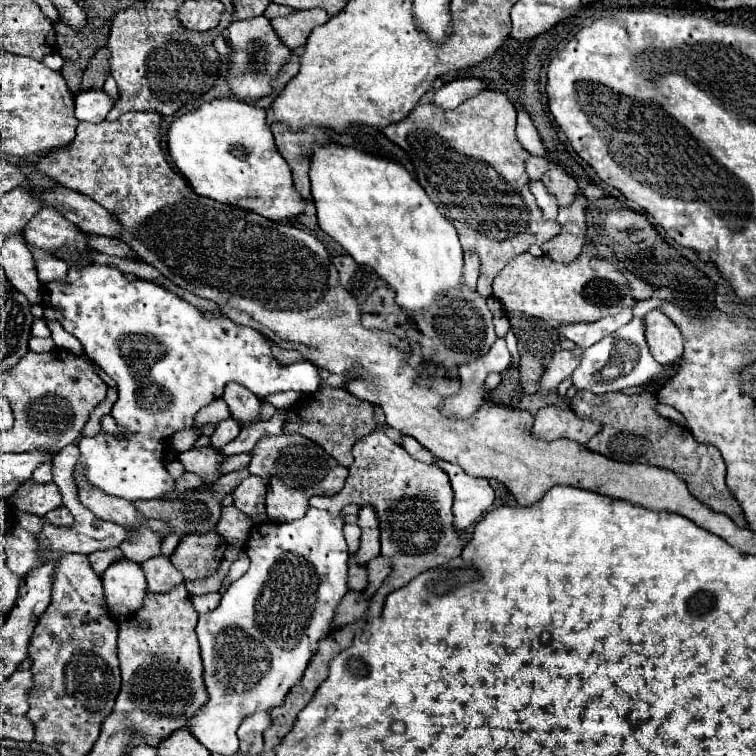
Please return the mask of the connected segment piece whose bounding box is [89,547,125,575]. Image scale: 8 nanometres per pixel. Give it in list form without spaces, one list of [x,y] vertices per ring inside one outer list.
[[[105,549],[105,551],[95,551],[95,553],[91,553],[89,555],[89,563],[91,563],[91,567],[99,573],[99,575],[103,575],[105,573],[105,569],[111,565],[111,563],[117,563],[117,561],[121,561],[121,559],[125,559],[123,557],[123,553],[121,553],[121,549]]]

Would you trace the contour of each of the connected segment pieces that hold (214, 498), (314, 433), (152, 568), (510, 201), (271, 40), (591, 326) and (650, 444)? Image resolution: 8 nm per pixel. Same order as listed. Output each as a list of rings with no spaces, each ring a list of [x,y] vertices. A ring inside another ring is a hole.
[[[247,469],[223,475],[219,481],[205,485],[205,489],[189,489],[185,493],[181,493],[181,497],[177,499],[153,499],[153,501],[135,501],[137,511],[147,517],[147,519],[159,519],[165,521],[165,525],[177,535],[177,537],[185,537],[191,533],[209,533],[215,529],[219,517],[221,517],[221,499],[231,493],[245,477],[249,475]]]
[[[325,387],[317,393],[313,393],[311,397],[297,401],[289,409],[285,429],[289,429],[289,433],[301,433],[307,439],[319,443],[327,451],[327,455],[331,455],[339,465],[349,467],[353,463],[351,449],[353,449],[355,441],[375,431],[373,405],[357,399],[355,395],[351,395],[343,389]]]
[[[165,555],[151,557],[141,567],[145,571],[151,593],[169,593],[173,587],[185,583],[185,577],[177,571],[177,567]]]
[[[485,89],[479,95],[463,101],[457,109],[445,111],[427,103],[419,103],[405,119],[383,127],[383,133],[397,143],[409,157],[413,157],[415,173],[419,183],[423,183],[427,195],[437,205],[439,213],[453,223],[457,229],[463,251],[477,251],[481,261],[477,291],[483,297],[491,297],[491,283],[497,273],[517,255],[525,253],[533,243],[543,245],[545,241],[557,237],[561,233],[561,225],[557,221],[547,221],[543,211],[537,207],[535,197],[531,195],[527,183],[529,177],[525,173],[525,149],[517,141],[517,111],[511,101],[499,91]]]
[[[261,15],[261,17],[251,17],[245,21],[233,21],[221,35],[231,47],[229,71],[227,71],[227,83],[229,83],[231,93],[237,99],[247,101],[247,103],[255,103],[261,97],[271,95],[273,81],[279,69],[285,65],[285,59],[289,59],[291,51],[275,35],[269,19]]]
[[[627,307],[617,315],[609,315],[603,317],[595,323],[577,323],[577,325],[563,325],[557,331],[561,335],[565,335],[567,339],[571,339],[573,343],[577,343],[579,347],[589,347],[593,343],[597,343],[599,339],[603,339],[609,331],[617,331],[619,327],[623,327],[629,319],[633,317],[633,309]]]
[[[577,391],[575,399],[571,399],[571,409],[575,411],[577,417],[601,425],[601,431],[585,445],[589,451],[601,453],[613,461],[649,463],[653,467],[669,469],[681,475],[683,481],[687,481],[687,489],[693,493],[693,497],[701,499],[701,503],[707,505],[711,511],[731,517],[731,521],[739,527],[747,527],[747,521],[743,517],[737,499],[731,495],[731,491],[725,485],[725,463],[721,461],[719,449],[697,443],[685,427],[657,415],[655,405],[657,399],[649,393],[593,395],[593,393]]]

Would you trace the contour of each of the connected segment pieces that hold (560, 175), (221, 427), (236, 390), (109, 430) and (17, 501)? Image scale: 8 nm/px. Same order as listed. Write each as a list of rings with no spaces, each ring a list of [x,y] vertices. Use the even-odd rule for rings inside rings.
[[[555,167],[543,175],[545,187],[559,199],[559,207],[571,205],[573,197],[577,195],[577,181],[573,175],[569,175],[565,169]]]
[[[227,419],[227,421],[221,421],[217,425],[217,431],[211,435],[211,447],[215,449],[221,449],[223,445],[227,445],[229,441],[233,441],[237,435],[239,435],[239,425],[233,421],[233,419]]]
[[[229,383],[227,405],[229,405],[231,417],[239,421],[239,425],[249,425],[249,421],[257,421],[257,405],[261,405],[261,399],[253,395],[245,385]]]
[[[111,415],[101,417],[101,431],[107,433],[107,435],[113,435],[113,437],[121,435],[121,427],[117,425],[117,421],[115,421]]]
[[[29,481],[25,485],[21,485],[21,489],[17,489],[15,495],[8,499],[8,502],[19,509],[19,511],[27,511],[33,515],[47,515],[53,509],[63,507],[63,497],[57,489],[55,483],[49,485],[29,485]]]

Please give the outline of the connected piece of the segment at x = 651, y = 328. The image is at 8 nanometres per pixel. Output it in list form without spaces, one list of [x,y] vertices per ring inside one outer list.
[[[653,309],[645,315],[645,337],[653,357],[659,363],[671,365],[681,359],[685,339],[677,325],[669,321],[669,317],[665,317],[665,313],[659,309]]]

